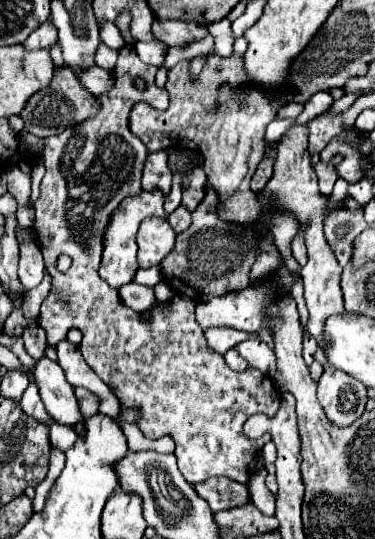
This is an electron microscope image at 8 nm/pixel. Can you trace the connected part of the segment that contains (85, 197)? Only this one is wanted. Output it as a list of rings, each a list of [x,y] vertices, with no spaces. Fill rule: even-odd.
[[[129,45],[129,47],[123,47],[123,49],[121,49],[121,55],[119,55],[119,61],[117,61],[117,67],[115,67],[115,71],[113,71],[113,75],[115,75],[115,85],[113,85],[113,89],[111,89],[109,93],[97,97],[99,103],[101,103],[101,111],[99,111],[93,119],[87,119],[85,123],[81,123],[81,127],[65,129],[63,133],[53,135],[53,137],[47,139],[47,145],[45,145],[45,151],[43,151],[43,159],[45,159],[47,173],[45,173],[43,181],[41,181],[41,197],[39,197],[39,201],[35,203],[35,215],[37,215],[37,217],[35,217],[35,235],[37,235],[37,243],[41,245],[41,251],[43,251],[43,257],[45,257],[45,265],[47,265],[47,269],[49,269],[51,277],[53,277],[53,287],[51,287],[49,297],[47,297],[45,303],[41,305],[41,315],[39,315],[37,323],[47,331],[47,341],[49,341],[51,345],[57,345],[57,343],[61,341],[61,333],[67,333],[71,327],[79,327],[79,329],[83,331],[83,341],[81,341],[79,349],[81,349],[81,353],[83,353],[87,365],[89,365],[89,367],[91,367],[91,369],[93,369],[93,371],[95,371],[107,385],[111,385],[111,387],[117,389],[121,407],[139,407],[139,409],[141,409],[141,419],[139,419],[137,427],[143,431],[145,437],[157,439],[157,437],[169,435],[169,437],[175,439],[175,443],[177,443],[175,457],[179,459],[179,461],[177,461],[177,463],[179,463],[179,471],[181,471],[181,475],[183,475],[189,483],[203,483],[203,481],[207,481],[207,479],[211,479],[211,477],[217,477],[217,475],[229,477],[229,479],[239,481],[239,483],[247,483],[247,481],[249,481],[249,465],[251,465],[251,461],[253,461],[255,457],[259,457],[263,445],[265,445],[267,441],[271,441],[271,435],[265,433],[265,435],[259,437],[259,439],[249,439],[249,437],[243,433],[243,425],[245,425],[245,421],[247,421],[251,415],[255,415],[255,413],[265,413],[265,415],[269,415],[269,417],[275,417],[275,413],[277,413],[277,409],[279,409],[279,405],[281,405],[281,393],[279,393],[279,389],[275,387],[275,383],[273,383],[265,373],[261,373],[261,371],[257,371],[257,369],[253,369],[253,367],[249,367],[249,369],[245,369],[245,371],[241,371],[241,373],[237,373],[237,371],[233,371],[233,369],[227,367],[223,355],[215,353],[215,351],[207,345],[207,341],[205,341],[205,337],[203,337],[203,329],[201,329],[199,323],[195,321],[195,313],[193,313],[193,311],[195,311],[195,301],[193,301],[193,299],[181,299],[181,295],[175,295],[175,297],[171,299],[171,305],[169,305],[167,311],[161,311],[159,307],[155,307],[155,309],[153,309],[153,315],[151,315],[151,323],[149,323],[149,325],[143,325],[143,323],[139,321],[139,313],[133,311],[133,309],[129,309],[129,307],[125,307],[125,305],[121,305],[121,303],[119,303],[119,297],[117,297],[117,291],[115,291],[113,287],[109,287],[109,285],[97,275],[99,261],[101,261],[101,235],[103,235],[105,223],[109,221],[109,215],[111,215],[113,207],[117,207],[117,203],[119,203],[125,195],[135,195],[137,191],[141,191],[141,171],[143,171],[143,163],[145,163],[145,157],[147,157],[147,147],[143,145],[141,139],[137,139],[137,137],[129,131],[129,115],[131,115],[131,109],[133,109],[133,105],[139,103],[139,101],[161,101],[161,99],[163,99],[165,103],[169,103],[169,99],[167,99],[167,91],[165,91],[165,89],[159,89],[159,87],[155,85],[155,73],[157,73],[157,67],[153,67],[153,65],[145,65],[145,63],[137,57],[137,53],[135,53],[135,49],[133,49],[131,45]],[[137,77],[141,77],[141,79],[145,81],[143,91],[139,91],[139,89],[135,87],[135,79],[137,79]],[[63,253],[69,255],[69,257],[73,259],[73,263],[71,263],[69,271],[59,273],[59,271],[57,271],[57,259],[59,259],[59,255],[63,255]]]

